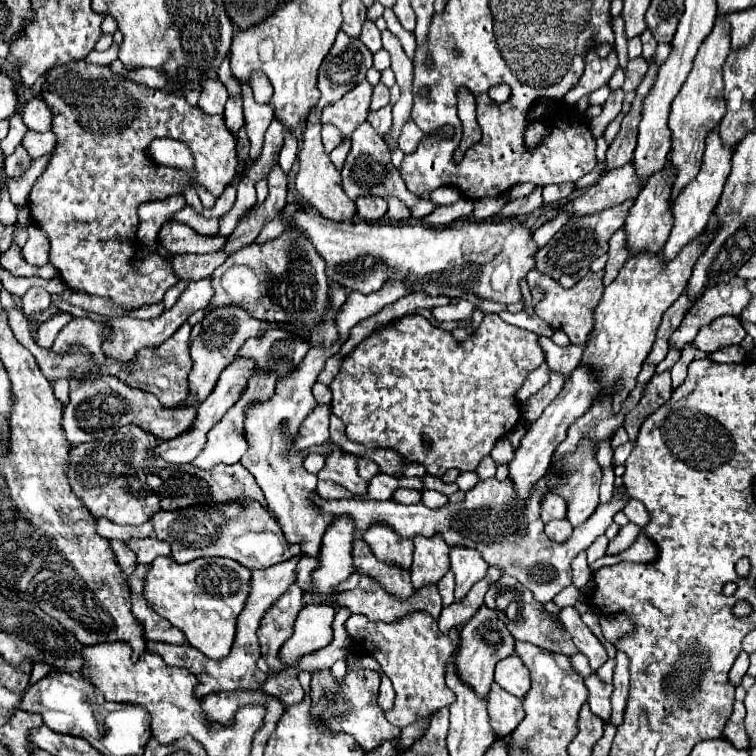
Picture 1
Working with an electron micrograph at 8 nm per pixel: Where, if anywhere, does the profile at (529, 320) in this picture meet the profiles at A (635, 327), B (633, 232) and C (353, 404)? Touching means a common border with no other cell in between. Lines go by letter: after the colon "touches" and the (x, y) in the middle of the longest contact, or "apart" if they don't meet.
A: apart
B: apart
C: touches (517, 325)

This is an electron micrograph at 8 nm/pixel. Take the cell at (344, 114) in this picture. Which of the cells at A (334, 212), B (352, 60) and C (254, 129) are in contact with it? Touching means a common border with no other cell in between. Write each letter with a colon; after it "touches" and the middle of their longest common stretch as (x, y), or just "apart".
A: touches (320, 119)
B: touches (343, 96)
C: apart

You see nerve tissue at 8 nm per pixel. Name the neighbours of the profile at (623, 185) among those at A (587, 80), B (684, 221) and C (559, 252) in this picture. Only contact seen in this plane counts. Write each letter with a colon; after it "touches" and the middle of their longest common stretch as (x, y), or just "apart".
A: apart
B: apart
C: touches (603, 209)

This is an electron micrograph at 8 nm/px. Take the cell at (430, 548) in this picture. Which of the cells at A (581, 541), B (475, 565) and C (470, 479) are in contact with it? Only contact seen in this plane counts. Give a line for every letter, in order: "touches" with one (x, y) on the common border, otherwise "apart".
A: touches (432, 537)
B: touches (449, 558)
C: apart

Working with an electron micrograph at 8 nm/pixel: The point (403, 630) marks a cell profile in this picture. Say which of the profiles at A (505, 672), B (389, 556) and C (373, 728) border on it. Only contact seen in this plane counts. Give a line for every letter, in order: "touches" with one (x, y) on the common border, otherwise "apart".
A: apart
B: apart
C: touches (390, 723)

